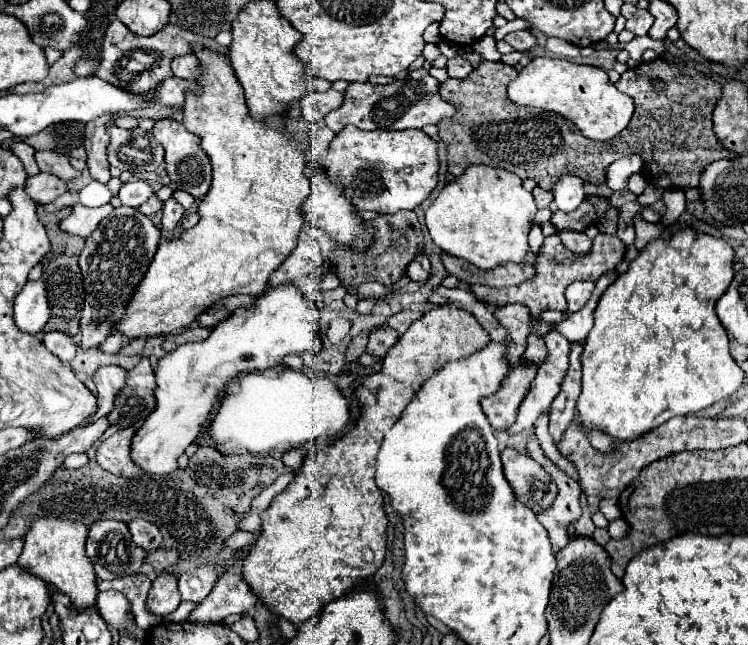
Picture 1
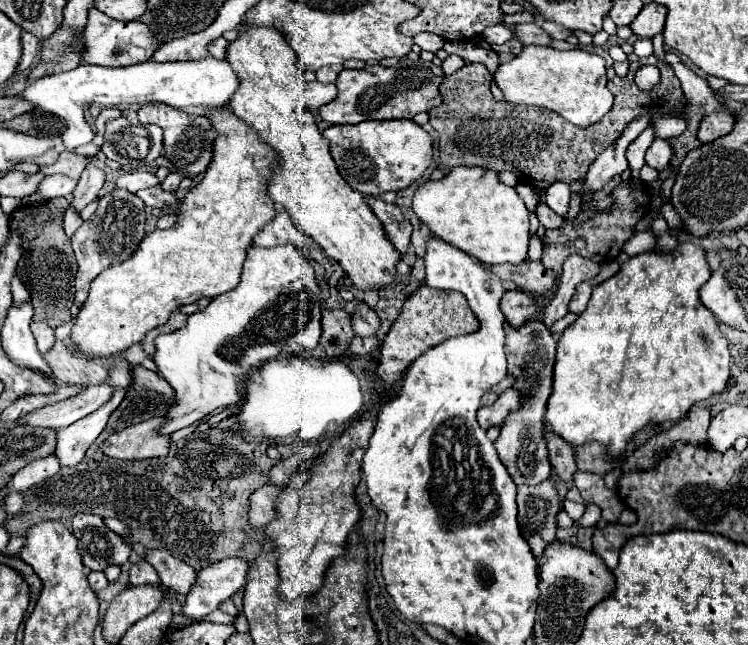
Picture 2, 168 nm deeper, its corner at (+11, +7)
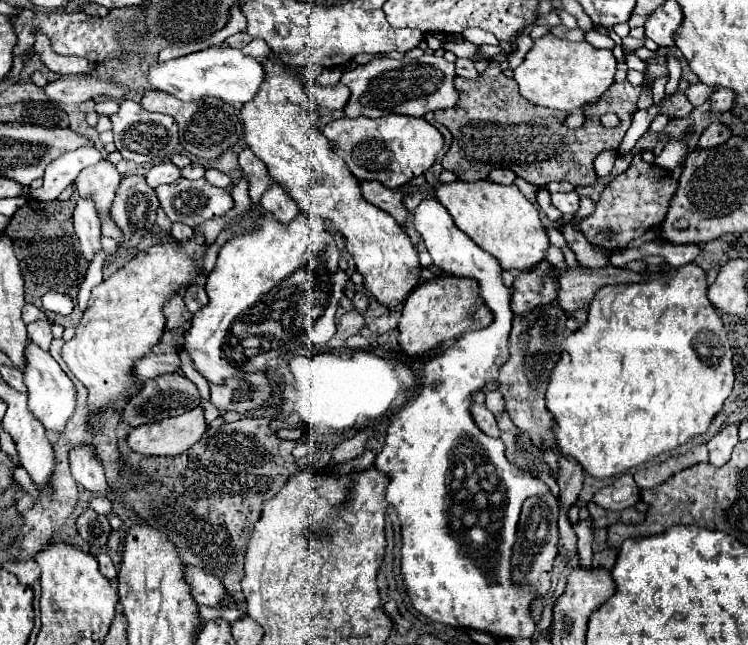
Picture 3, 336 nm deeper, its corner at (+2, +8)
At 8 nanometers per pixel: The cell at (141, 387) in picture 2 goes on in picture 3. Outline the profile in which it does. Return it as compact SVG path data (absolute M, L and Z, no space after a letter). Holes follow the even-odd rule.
M167 373L167 375L161 375L157 379L151 379L149 383L145 383L137 391L137 395L129 397L129 401L121 413L121 419L125 423L129 423L131 427L137 427L137 425L161 421L167 417L177 417L185 411L195 409L199 405L199 401L201 401L201 397L199 397L199 391L193 385L193 381L189 381L185 375L179 375L179 373Z

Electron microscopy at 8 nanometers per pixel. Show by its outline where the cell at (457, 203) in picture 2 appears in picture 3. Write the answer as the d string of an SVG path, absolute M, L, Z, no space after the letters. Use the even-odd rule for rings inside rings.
M457 179L453 183L439 183L435 187L435 199L449 211L463 233L499 259L505 271L527 271L545 259L549 247L545 227L539 221L537 209L527 201L517 185L497 185L489 179Z

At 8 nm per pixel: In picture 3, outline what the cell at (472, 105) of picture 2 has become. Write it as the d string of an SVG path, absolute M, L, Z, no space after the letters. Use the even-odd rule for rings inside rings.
M493 59L475 81L455 77L455 89L459 93L457 105L435 111L435 119L453 135L453 145L443 157L441 165L443 169L453 171L461 181L487 179L493 169L507 167L513 169L517 177L523 177L533 185L545 185L551 181L569 181L575 187L593 185L595 157L605 149L615 149L619 143L619 127L605 129L599 123L599 117L603 113L617 113L621 119L625 119L625 123L631 123L637 111L639 95L651 87L655 77L665 75L669 75L667 65L651 63L645 69L643 85L633 87L629 81L613 83L601 97L601 103L589 111L589 119L585 119L583 127L569 129L563 123L567 115L561 115L561 111L549 111L525 101L517 91L515 79L507 79L501 73L499 61Z

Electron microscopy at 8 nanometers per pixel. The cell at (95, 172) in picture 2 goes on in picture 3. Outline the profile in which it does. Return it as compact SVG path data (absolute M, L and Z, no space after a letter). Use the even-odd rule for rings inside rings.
M79 197L77 207L75 207L75 233L81 243L81 253L85 255L87 261L93 259L95 251L101 249L99 237L101 237L101 225L97 219L97 209L91 197Z

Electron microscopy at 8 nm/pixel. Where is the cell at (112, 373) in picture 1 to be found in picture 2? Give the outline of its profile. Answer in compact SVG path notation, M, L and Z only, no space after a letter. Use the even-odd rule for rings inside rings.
M114 390L114 396L96 412L88 414L86 418L58 430L56 434L56 450L54 456L60 460L60 466L76 466L84 458L86 450L94 444L94 440L100 436L100 432L106 428L106 422L110 414L118 408L118 404L124 398L124 390Z

